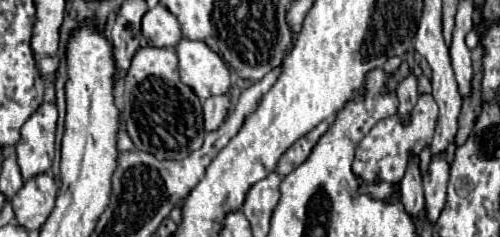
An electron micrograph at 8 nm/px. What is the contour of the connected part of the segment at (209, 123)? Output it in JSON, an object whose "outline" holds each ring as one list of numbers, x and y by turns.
{"outline":[[220,95,220,97,210,97,204,101,204,129,206,131,216,131,220,125,226,121,230,107,230,97]]}

